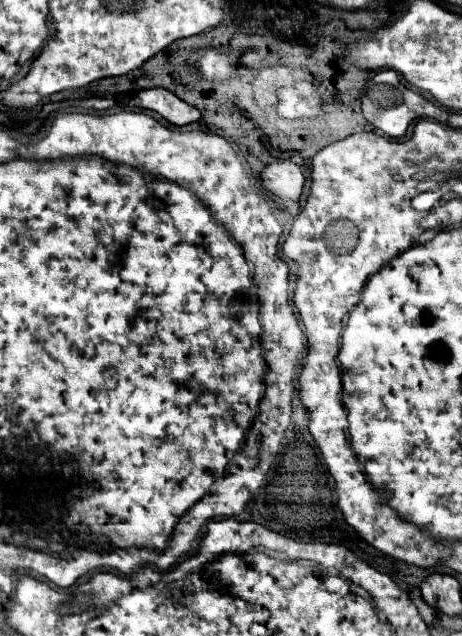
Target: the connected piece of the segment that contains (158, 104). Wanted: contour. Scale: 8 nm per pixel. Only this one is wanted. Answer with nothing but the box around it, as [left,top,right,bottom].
[129,88,201,126]

